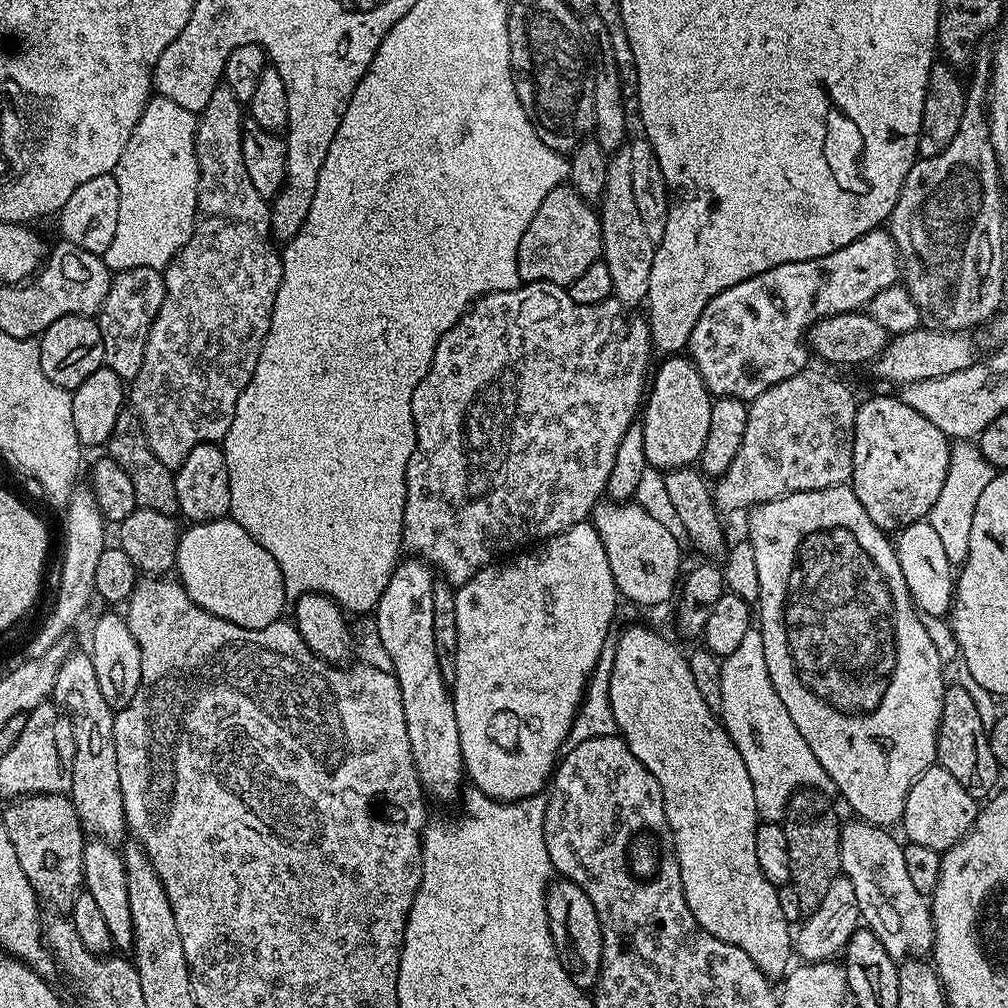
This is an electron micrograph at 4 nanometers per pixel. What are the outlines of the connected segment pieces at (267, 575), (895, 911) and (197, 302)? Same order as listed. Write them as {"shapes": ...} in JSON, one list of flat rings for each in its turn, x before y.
{"shapes":[[[225,518,222,520,210,520,207,524,193,523,191,526,185,527,180,534,180,541,178,542,178,550,176,551,176,566,175,571,180,572,178,575,179,583,184,585,184,588,190,594,190,598,198,606,202,606,208,612,214,614,218,618,226,618,226,622,234,622,238,626,243,628,261,628,262,626,270,626,273,622,281,619,282,613,280,612,286,605,286,597,284,595,284,579,280,573,280,567,274,562,274,558,267,552,262,546,258,546,258,542,247,538,239,538,238,529,235,520,231,518]],[[852,818,849,824,847,821,840,829,840,870,854,882,861,921,886,946,893,960,900,962,911,948,931,949,934,933,929,897,910,883,904,844,890,835,859,818]],[[227,86,213,87,196,121,200,167,196,225,190,239,163,269,162,306,146,338,142,370,130,382,130,407,142,422,146,442,158,462,173,470,186,462,194,446,223,441,226,430,230,430,234,406,238,406,238,398,246,390,254,366,258,366,258,354,270,330,274,298,282,282,284,262,281,249,274,243,272,209,269,201,254,190,254,182,246,172,242,154,245,127,246,112,238,97]]]}

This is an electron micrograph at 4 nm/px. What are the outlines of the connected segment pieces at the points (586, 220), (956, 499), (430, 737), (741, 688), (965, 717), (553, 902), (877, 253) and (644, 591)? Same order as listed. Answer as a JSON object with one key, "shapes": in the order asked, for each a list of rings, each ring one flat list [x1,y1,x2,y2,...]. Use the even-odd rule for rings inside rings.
{"shapes":[[[567,183,559,184,538,206,534,222,526,226,518,246,518,274,521,281,550,282,567,286,584,273,586,266,594,266,602,256,602,230,597,209,583,200]],[[956,442,951,445,946,482,942,482,942,494,938,494,938,502,934,502,926,519,930,526,934,526,946,558,954,566,963,565,964,559,970,554,970,530,974,523,974,509,978,507,978,498,982,498,982,490,990,486,993,475,991,462,985,459,975,443]],[[404,558,397,563,392,575,382,590,382,598,374,609,374,619,378,626,378,638,390,654,391,673,396,677,398,690,402,690,402,714,406,714,406,734,410,734,410,750,418,770,420,784,429,797,448,804,459,797,462,792,460,783,465,783,466,773,462,758,462,742,458,734,458,718,454,718,454,702,449,685,444,683,442,673,438,670,437,655,434,650,433,629,433,571,419,558]],[[759,627,746,630,738,650,723,657,720,668,722,723,734,746,738,746,742,762,746,762,750,782,754,782,759,819,764,822,783,821,784,809,798,791,831,793,832,780,826,770,822,770,822,762,814,758,806,738,802,738,798,732,798,726,794,726,794,718,786,714,786,706,782,706,782,698,778,698,778,690,774,690,770,682,770,670,766,670,766,650]],[[956,684,953,688,951,685,944,689,942,718,936,731,936,764,950,770,951,776,966,789,970,798,984,802,997,791,1002,769,991,749,989,729,986,724,984,726,984,716,972,697,973,689,968,688]],[[553,879,549,883,547,897,548,925,562,966,566,974,570,974,574,986,585,990,591,989,596,979,600,977,600,963,604,949,598,910,594,910,594,902,586,898,586,890,582,890,582,886,578,886,573,880]],[[886,230,868,232,862,238,850,242,850,246,842,246,842,250,834,250,834,254,826,254,822,258,814,258,806,262,786,262,785,264,779,264,777,268,766,270,746,282,738,282,738,286,730,286,726,290,722,290,722,294,715,296,706,306,706,310,702,310,702,314,694,326,694,334,690,334,686,349,687,355,690,357,693,366,698,370,698,374,702,374,702,382,708,387,708,391,712,393,713,397,729,396,735,400,751,402,758,399,766,390,770,390,770,386,774,386,786,378,794,378,794,374,803,372,809,367,808,356,810,357,810,349,806,343,806,337,809,328,816,321,820,320,823,316,833,316,839,312,859,312,867,309,869,303,879,292,893,287,901,279,901,276,900,256,896,252,896,243,893,242,891,234]],[[609,500,596,504,590,522,602,540,617,593,623,599,642,606,658,606,675,595,681,575,680,540,662,522,634,502]]]}

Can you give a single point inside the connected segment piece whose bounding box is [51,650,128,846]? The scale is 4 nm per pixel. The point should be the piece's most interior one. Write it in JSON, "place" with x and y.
{"place":[96,793]}

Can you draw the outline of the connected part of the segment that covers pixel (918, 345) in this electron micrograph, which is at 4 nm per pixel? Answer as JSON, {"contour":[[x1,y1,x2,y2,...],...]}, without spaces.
{"contour":[[921,326,914,330,902,334,901,336,892,336,888,345,882,350,880,359,875,361,876,376,880,380,889,380,895,386,913,384,922,382,926,378,942,378,946,374,954,374,954,370,966,370,968,366,976,363,978,353,976,353,976,344,971,340,968,332,949,332,947,330,932,330,936,332,927,332,927,327]]}

